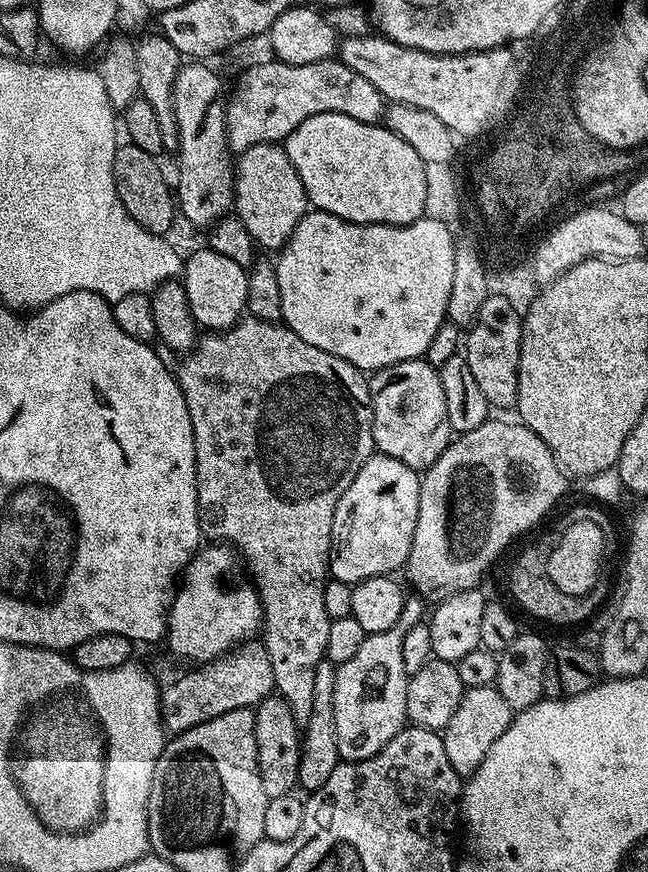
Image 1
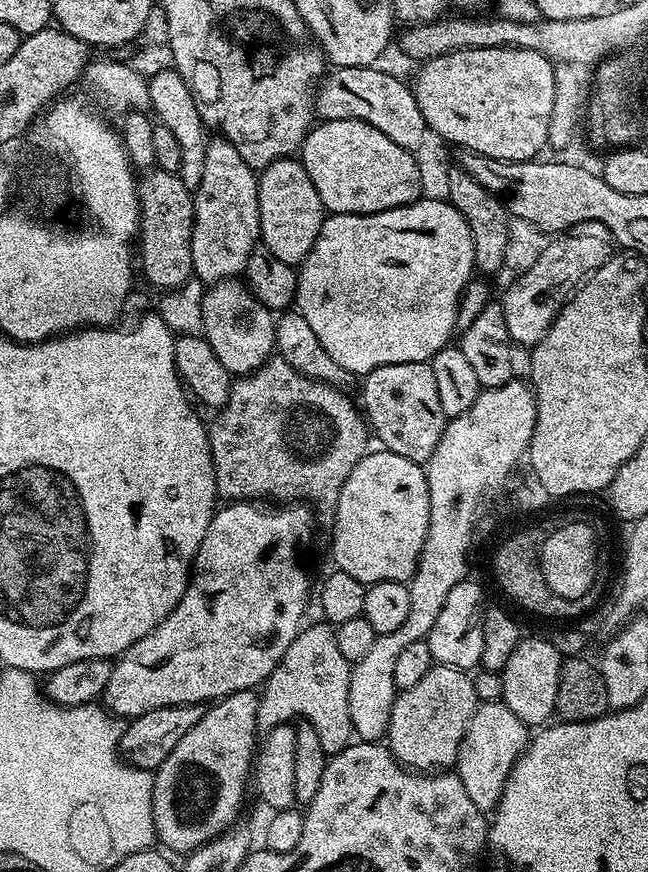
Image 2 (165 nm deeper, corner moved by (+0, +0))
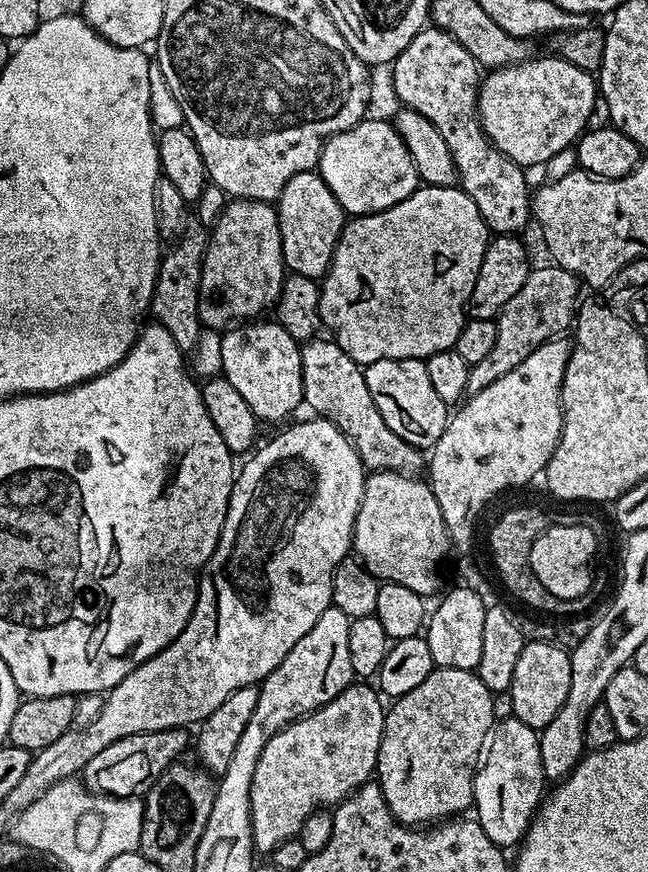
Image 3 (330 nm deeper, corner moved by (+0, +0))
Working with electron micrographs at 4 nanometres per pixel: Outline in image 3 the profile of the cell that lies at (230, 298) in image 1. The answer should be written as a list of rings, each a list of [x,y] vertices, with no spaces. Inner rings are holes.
[[[257,319],[255,322],[240,322],[229,327],[221,335],[222,366],[225,380],[246,398],[246,406],[254,410],[257,421],[287,421],[296,407],[304,404],[302,394],[302,358],[300,344],[283,326],[271,319]]]

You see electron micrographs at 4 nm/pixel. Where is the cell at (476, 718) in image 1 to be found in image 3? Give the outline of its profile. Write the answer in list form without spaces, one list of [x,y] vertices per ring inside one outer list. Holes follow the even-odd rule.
[[[517,716],[496,720],[486,741],[482,763],[477,767],[472,791],[474,819],[486,830],[486,838],[498,848],[515,849],[527,834],[532,817],[546,795],[544,784],[546,777],[537,729],[526,726]]]

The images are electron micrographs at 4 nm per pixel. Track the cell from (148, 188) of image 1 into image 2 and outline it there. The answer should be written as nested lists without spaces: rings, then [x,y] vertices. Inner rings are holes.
[[[153,167],[145,171],[136,181],[136,193],[140,203],[140,230],[138,233],[138,264],[144,267],[144,276],[156,288],[171,290],[180,288],[186,281],[193,279],[192,270],[192,231],[194,230],[194,195],[186,186],[182,186],[182,178],[174,172],[167,172]]]

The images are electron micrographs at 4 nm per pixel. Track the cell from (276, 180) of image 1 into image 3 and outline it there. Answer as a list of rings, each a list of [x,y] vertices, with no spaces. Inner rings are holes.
[[[313,170],[294,174],[282,190],[280,199],[275,201],[276,217],[282,234],[282,254],[285,269],[291,275],[305,276],[319,281],[328,272],[338,246],[338,238],[346,223],[344,207],[334,198],[330,186]]]

